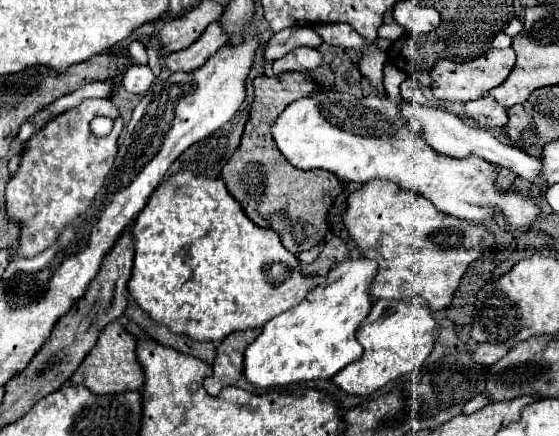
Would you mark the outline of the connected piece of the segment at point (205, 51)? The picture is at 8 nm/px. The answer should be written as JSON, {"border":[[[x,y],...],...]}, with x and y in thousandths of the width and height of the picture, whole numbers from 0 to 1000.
{"border":[[[379,53],[379,62],[372,62],[358,80],[358,89],[347,103],[340,103],[333,117],[297,126],[293,149],[304,158],[304,167],[351,163],[390,117],[390,108],[401,108],[401,99],[404,99],[404,80],[394,53]]]}

